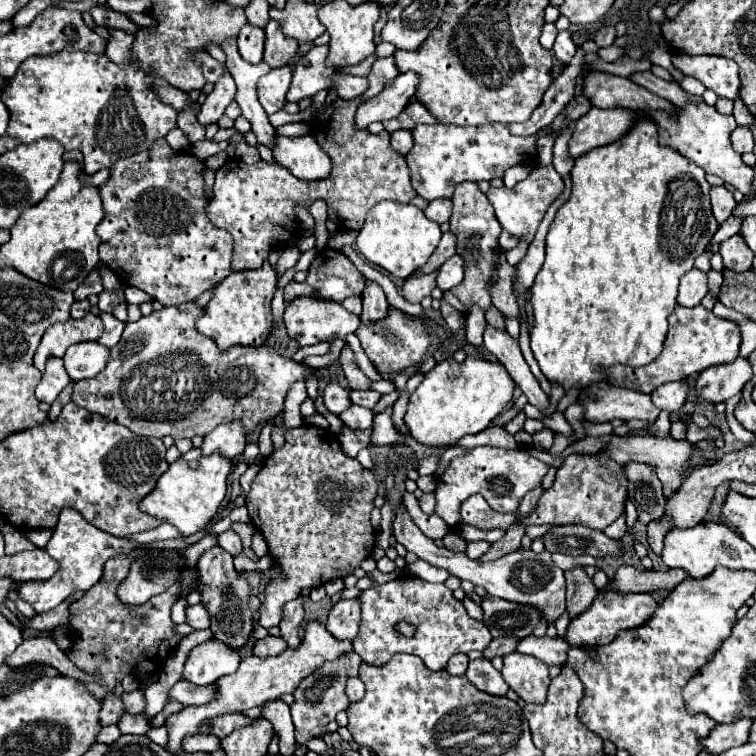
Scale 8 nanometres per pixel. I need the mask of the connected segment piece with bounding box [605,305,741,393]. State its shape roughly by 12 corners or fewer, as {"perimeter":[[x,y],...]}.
{"perimeter":[[677,305],[659,357],[607,367],[611,385],[651,393],[739,357],[739,329]]}

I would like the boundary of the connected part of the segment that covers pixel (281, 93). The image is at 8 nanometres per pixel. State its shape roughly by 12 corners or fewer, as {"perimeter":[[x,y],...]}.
{"perimeter":[[291,67],[259,79],[259,103],[271,115],[285,103]]}

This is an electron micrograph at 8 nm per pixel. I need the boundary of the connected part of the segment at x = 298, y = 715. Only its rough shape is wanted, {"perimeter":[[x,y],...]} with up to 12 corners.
{"perimeter":[[345,653],[305,677],[291,707],[297,743],[323,737],[349,707],[347,679],[361,659]]}

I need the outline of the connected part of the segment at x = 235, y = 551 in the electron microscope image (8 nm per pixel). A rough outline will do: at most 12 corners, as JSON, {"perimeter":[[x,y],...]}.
{"perimeter":[[235,531],[221,533],[221,547],[241,555],[243,545]]}

